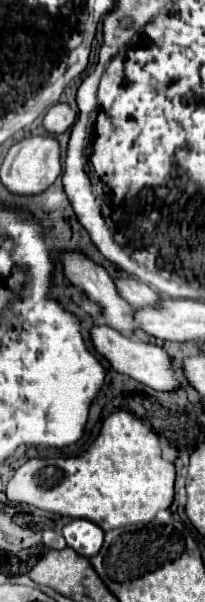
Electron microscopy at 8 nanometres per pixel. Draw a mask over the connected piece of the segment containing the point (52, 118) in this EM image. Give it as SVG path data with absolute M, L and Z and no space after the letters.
M59 102L59 104L51 106L51 108L47 110L45 118L43 118L45 128L47 128L49 134L53 134L53 136L65 132L73 122L75 122L75 110L73 110L69 104L65 104L65 102Z

